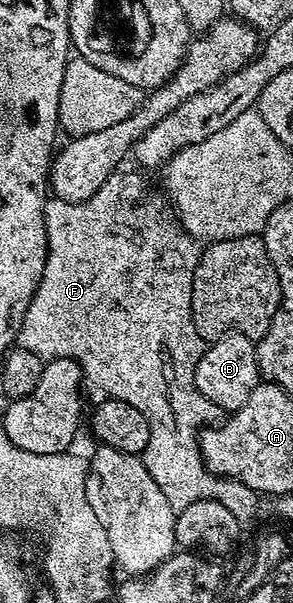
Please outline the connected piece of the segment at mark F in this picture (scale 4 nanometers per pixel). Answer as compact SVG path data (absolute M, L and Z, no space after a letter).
M116 173L89 197L80 203L70 203L61 201L54 197L48 198L47 206L43 209L43 215L47 219L47 260L45 269L41 273L41 281L33 293L33 301L29 301L29 309L25 313L25 321L21 325L17 336L18 346L29 349L29 353L37 353L45 361L52 359L76 359L79 366L83 368L83 374L88 380L91 379L104 392L104 396L125 401L125 405L133 405L133 409L138 409L141 417L149 421L149 442L140 459L153 477L157 485L161 488L161 493L169 503L169 507L176 514L184 511L189 505L201 500L216 500L219 504L225 505L233 517L237 517L240 524L247 524L253 520L259 511L258 492L255 492L243 482L229 479L227 476L213 474L207 467L202 453L200 453L199 437L201 430L212 426L220 420L222 411L213 405L204 394L195 387L196 362L199 360L200 352L194 350L196 340L194 337L195 326L191 320L192 297L193 297L193 273L197 269L197 261L201 254L200 244L190 235L187 230L179 224L179 216L166 194L162 190L150 187L143 179L134 179L131 175Z

